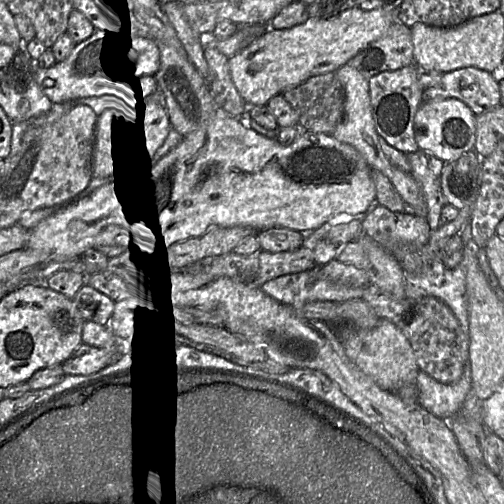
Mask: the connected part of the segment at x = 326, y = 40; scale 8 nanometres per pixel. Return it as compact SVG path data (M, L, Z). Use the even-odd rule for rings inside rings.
M359 5L328 15L323 10L290 28L269 27L261 37L229 57L232 81L248 105L266 105L271 98L308 78L335 72L369 43L380 38L395 22L398 10L364 10Z

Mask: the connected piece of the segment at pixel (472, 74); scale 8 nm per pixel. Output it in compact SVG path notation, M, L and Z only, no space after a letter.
M475 67L445 72L439 83L424 89L423 100L455 98L480 115L501 103L497 75Z

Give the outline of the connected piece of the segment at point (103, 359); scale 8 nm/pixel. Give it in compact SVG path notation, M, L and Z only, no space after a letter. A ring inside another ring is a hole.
M115 341L110 348L80 344L61 366L66 375L89 375L107 366L115 355Z

